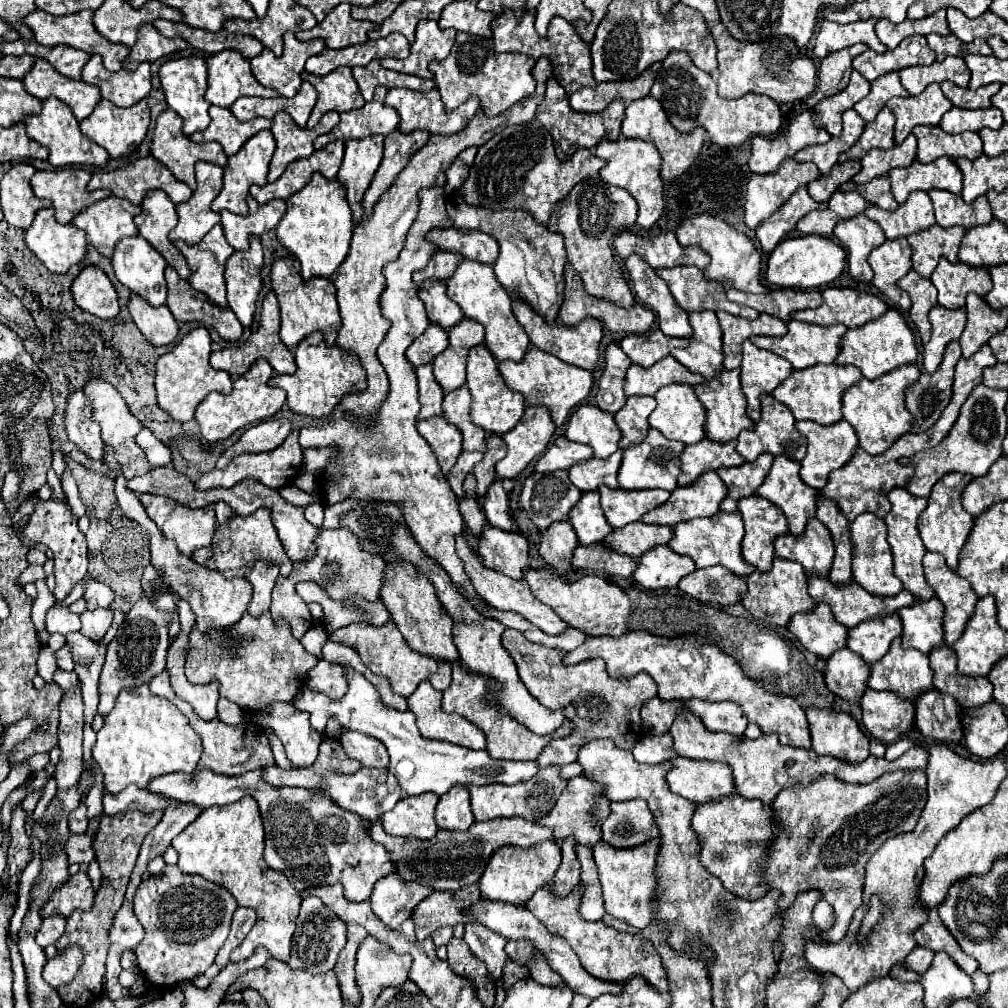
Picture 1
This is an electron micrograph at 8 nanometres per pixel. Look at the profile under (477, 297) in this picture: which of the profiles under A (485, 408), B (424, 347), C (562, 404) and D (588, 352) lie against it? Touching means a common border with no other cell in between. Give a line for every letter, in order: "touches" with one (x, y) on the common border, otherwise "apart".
A: touches (490, 352)
B: apart
C: touches (516, 361)
D: touches (520, 323)

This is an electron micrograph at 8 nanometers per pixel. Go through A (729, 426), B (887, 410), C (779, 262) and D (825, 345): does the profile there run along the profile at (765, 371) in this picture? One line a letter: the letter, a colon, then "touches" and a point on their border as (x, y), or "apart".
A: touches (745, 397)
B: apart
C: apart
D: touches (772, 352)

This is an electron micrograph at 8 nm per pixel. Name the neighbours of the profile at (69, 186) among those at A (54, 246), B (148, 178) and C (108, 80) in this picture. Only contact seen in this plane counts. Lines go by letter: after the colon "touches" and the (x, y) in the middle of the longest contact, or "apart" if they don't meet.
A: touches (57, 220)
B: touches (97, 189)
C: apart

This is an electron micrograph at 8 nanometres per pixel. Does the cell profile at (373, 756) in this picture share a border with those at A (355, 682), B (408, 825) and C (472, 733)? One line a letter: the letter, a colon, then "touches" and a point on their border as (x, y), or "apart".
A: touches (377, 739)
B: apart
C: apart

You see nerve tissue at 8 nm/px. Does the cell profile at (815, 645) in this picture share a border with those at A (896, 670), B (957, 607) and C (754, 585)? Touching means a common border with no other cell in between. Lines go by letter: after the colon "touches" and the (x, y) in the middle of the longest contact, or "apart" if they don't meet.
A: apart
B: apart
C: touches (801, 612)

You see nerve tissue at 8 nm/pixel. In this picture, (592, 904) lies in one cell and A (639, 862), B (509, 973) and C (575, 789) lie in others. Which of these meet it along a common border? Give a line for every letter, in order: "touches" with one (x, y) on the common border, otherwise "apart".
A: touches (598, 880)
B: apart
C: touches (584, 844)

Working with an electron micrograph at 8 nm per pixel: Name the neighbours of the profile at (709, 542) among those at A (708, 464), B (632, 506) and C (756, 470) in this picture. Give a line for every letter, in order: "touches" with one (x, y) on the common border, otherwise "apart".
A: apart
B: apart
C: touches (728, 512)

